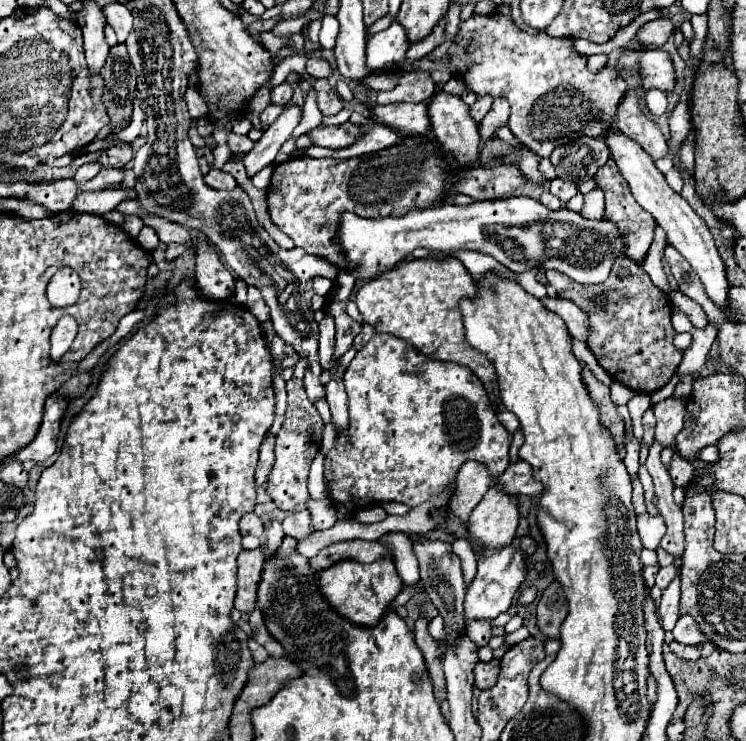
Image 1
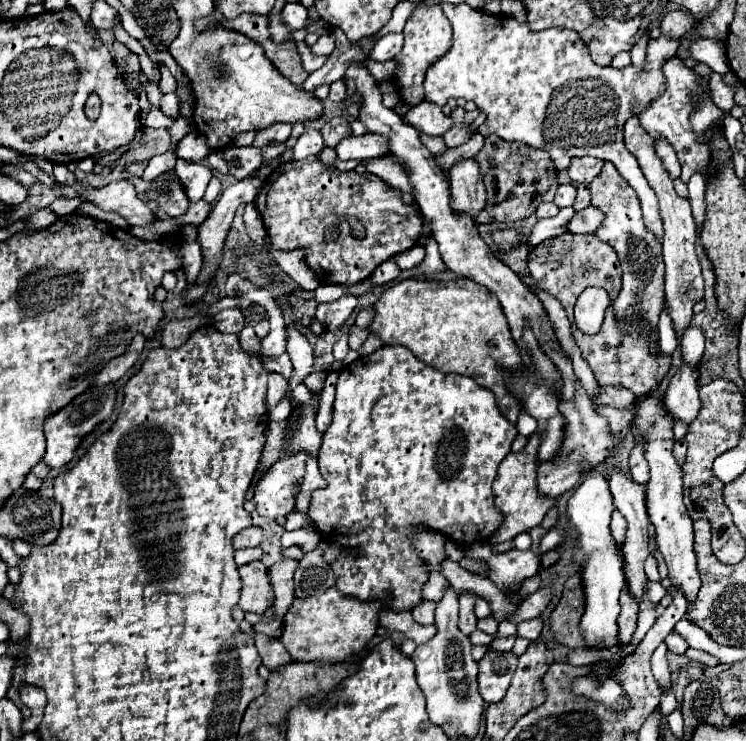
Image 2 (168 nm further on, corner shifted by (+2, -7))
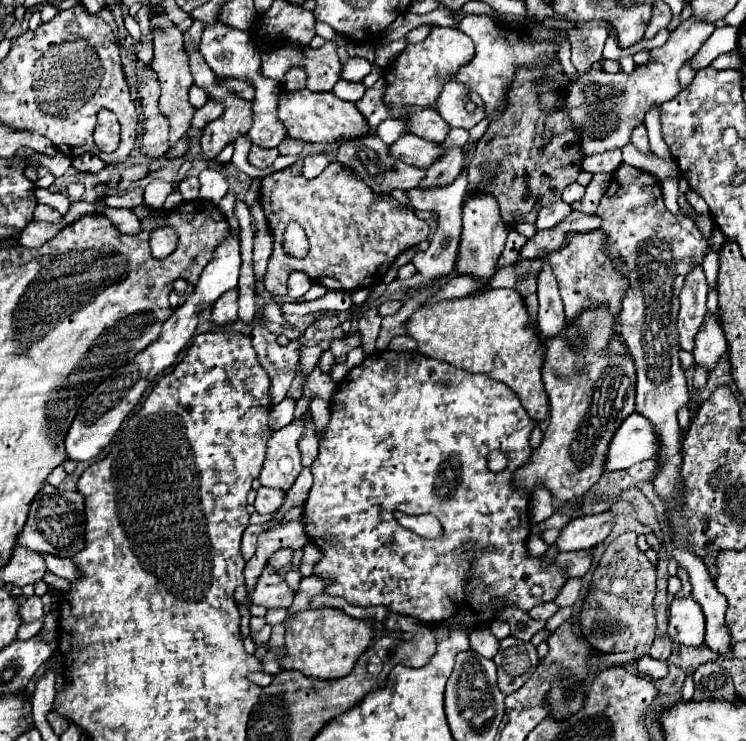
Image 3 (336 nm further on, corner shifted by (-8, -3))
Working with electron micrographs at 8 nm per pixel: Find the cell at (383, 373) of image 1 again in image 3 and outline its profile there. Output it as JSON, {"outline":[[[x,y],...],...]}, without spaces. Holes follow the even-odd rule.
{"outline":[[[377,351],[373,355],[367,355],[367,359],[351,369],[337,385],[335,395],[331,397],[331,417],[325,427],[325,437],[319,441],[319,455],[315,457],[311,465],[313,473],[313,487],[309,491],[309,497],[303,507],[303,531],[307,533],[309,541],[321,549],[321,559],[315,563],[315,575],[319,579],[327,581],[327,593],[335,597],[347,599],[351,605],[359,607],[371,607],[371,605],[385,605],[389,611],[413,617],[421,621],[423,625],[459,625],[465,623],[467,627],[479,629],[485,623],[491,623],[495,617],[495,611],[501,607],[519,607],[523,611],[533,609],[539,603],[553,601],[561,587],[567,583],[565,571],[555,565],[555,561],[545,563],[543,557],[531,557],[527,551],[527,537],[531,533],[531,517],[529,517],[529,495],[527,491],[517,491],[513,487],[513,473],[515,469],[523,467],[531,459],[531,447],[529,447],[529,435],[535,427],[535,421],[529,419],[527,411],[523,409],[519,397],[503,383],[493,381],[491,377],[483,373],[467,373],[463,369],[451,367],[443,361],[429,359],[421,353],[395,353],[395,351]],[[495,449],[507,451],[509,467],[501,473],[493,473],[487,467],[487,455]],[[395,511],[407,513],[407,515],[425,515],[431,513],[439,519],[443,527],[443,535],[437,539],[425,539],[417,533],[401,527],[395,519]],[[541,585],[543,595],[533,597],[531,587]]]}

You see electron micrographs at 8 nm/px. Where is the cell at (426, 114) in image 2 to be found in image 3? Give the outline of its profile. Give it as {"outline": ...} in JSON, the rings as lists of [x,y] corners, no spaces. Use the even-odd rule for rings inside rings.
{"outline":[[[449,81],[439,97],[439,115],[451,125],[451,127],[461,127],[461,129],[471,129],[475,127],[481,119],[485,119],[485,109],[477,107],[473,113],[465,109],[469,101],[469,89],[463,83]]]}

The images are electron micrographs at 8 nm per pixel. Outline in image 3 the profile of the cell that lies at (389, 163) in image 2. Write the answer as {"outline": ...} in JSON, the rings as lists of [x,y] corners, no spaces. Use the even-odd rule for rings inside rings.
{"outline":[[[463,171],[455,183],[447,185],[447,187],[439,187],[439,189],[411,189],[407,191],[407,195],[411,197],[411,207],[413,209],[425,209],[425,211],[435,211],[439,215],[439,227],[433,233],[433,239],[429,243],[427,251],[417,253],[415,257],[411,257],[411,263],[417,267],[417,271],[429,279],[441,279],[451,275],[451,271],[455,269],[455,259],[457,259],[457,245],[459,245],[459,237],[461,237],[461,205],[463,205],[463,197],[465,197],[465,187],[467,187],[467,171]]]}

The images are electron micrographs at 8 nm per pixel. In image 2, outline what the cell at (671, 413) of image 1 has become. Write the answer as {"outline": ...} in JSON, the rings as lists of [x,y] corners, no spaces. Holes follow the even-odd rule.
{"outline":[[[687,363],[679,367],[679,373],[667,385],[663,407],[675,419],[689,425],[701,407],[699,387],[697,387],[697,369],[691,369]]]}

